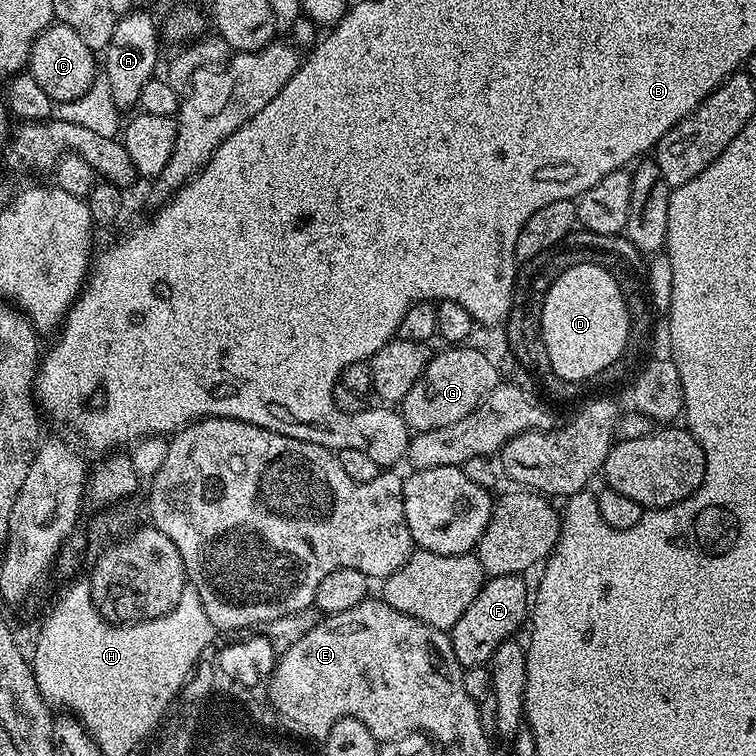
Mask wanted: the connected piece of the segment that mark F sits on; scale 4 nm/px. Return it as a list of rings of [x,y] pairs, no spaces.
[[[523,575],[494,576],[485,579],[478,590],[474,602],[466,606],[466,614],[454,622],[450,629],[454,658],[458,658],[461,668],[483,668],[491,661],[494,650],[517,635],[520,627],[525,627],[530,616],[530,584]]]

